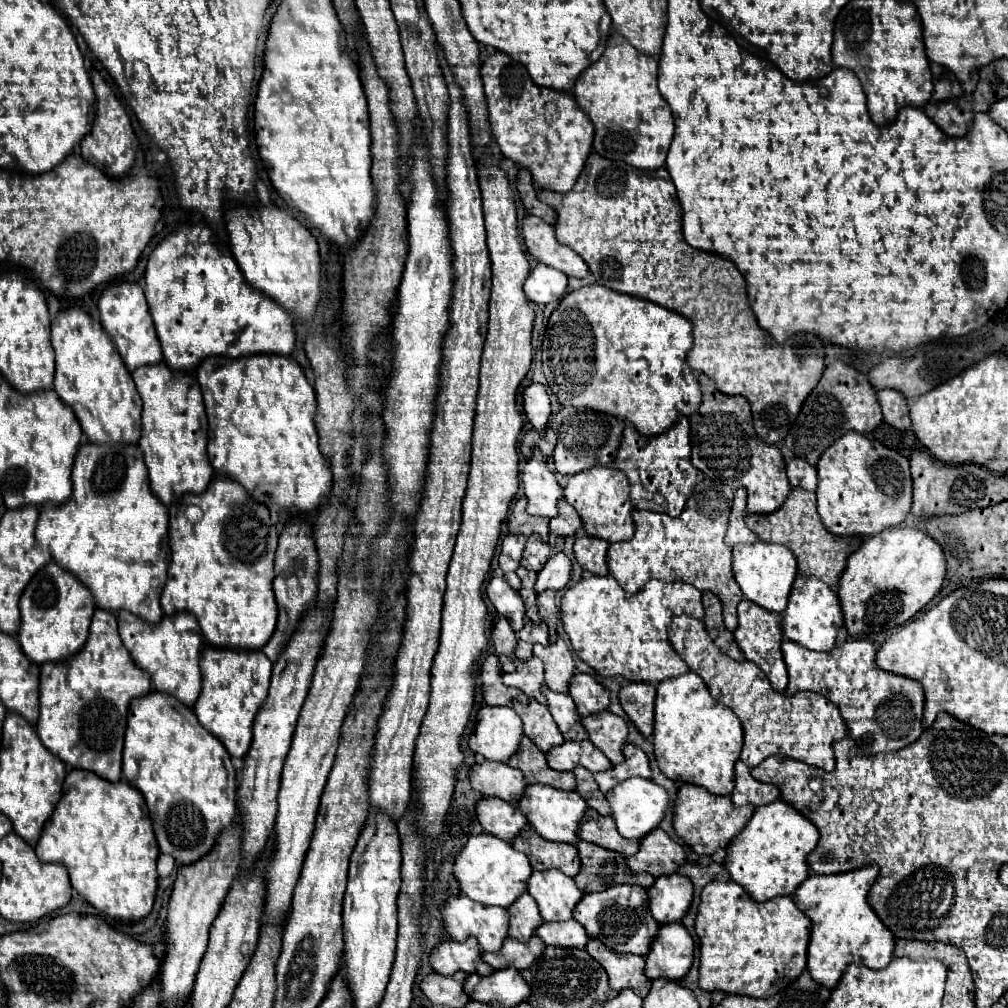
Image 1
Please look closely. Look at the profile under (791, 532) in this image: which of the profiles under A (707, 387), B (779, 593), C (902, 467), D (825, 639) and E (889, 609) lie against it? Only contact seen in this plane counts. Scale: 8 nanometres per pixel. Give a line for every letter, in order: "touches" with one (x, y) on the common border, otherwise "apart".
A: touches (773, 511)
B: touches (786, 547)
C: touches (827, 529)
D: touches (818, 579)
E: touches (846, 563)

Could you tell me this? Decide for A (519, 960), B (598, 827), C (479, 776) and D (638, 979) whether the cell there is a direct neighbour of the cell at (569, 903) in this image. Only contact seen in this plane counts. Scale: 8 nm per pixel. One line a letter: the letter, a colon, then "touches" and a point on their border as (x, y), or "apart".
A: apart
B: apart
C: apart
D: apart

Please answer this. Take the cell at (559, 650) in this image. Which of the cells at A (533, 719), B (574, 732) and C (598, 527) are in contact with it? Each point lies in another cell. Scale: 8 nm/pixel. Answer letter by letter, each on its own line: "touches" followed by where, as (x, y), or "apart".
A: apart
B: touches (554, 691)
C: apart

